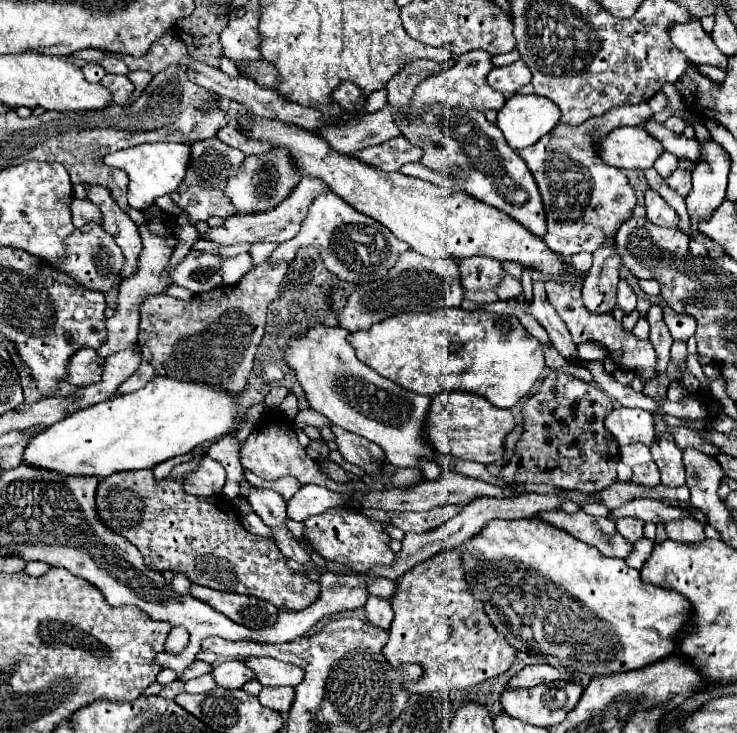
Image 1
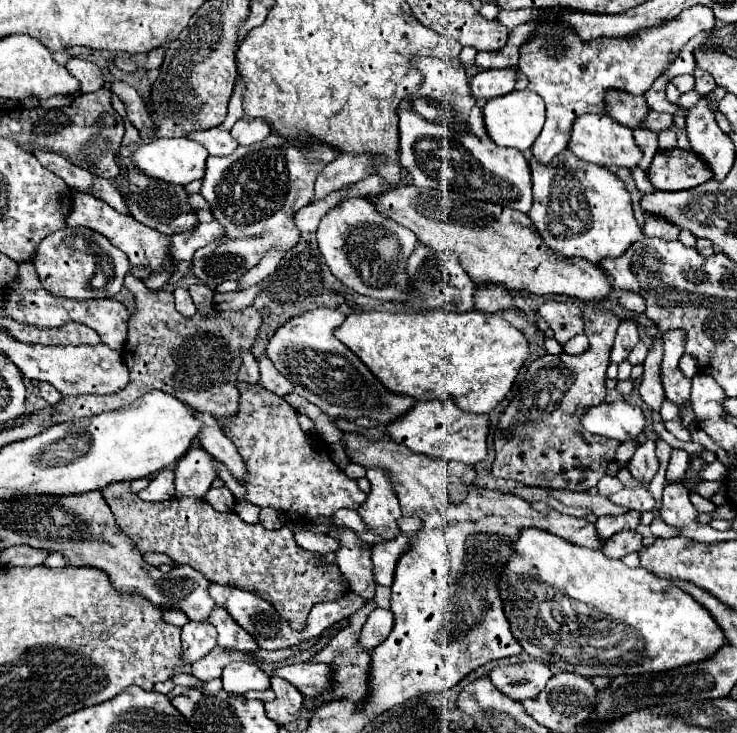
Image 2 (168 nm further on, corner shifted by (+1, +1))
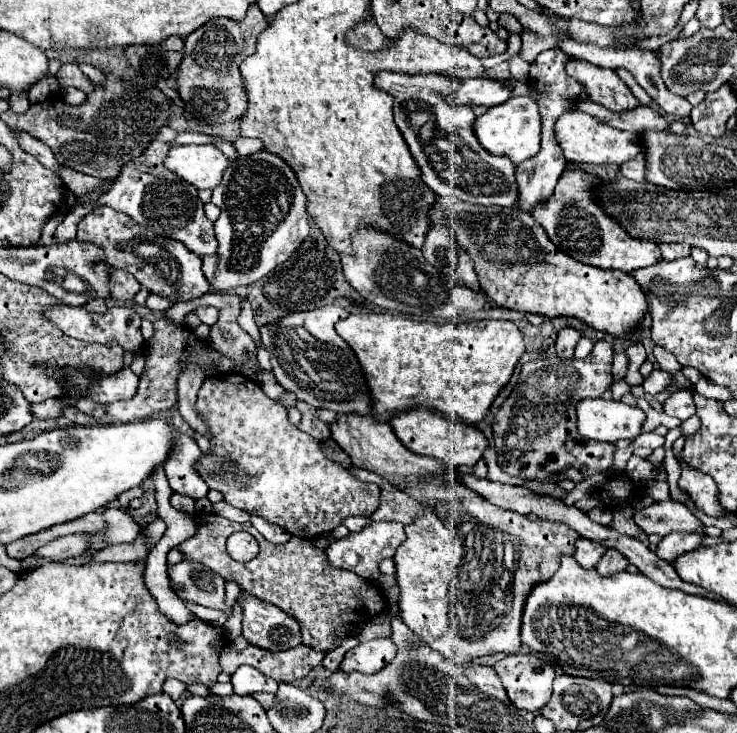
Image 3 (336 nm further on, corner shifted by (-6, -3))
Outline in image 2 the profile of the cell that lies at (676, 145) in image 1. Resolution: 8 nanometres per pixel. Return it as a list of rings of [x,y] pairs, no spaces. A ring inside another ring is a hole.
[[[607,93],[607,115],[621,125],[627,125],[631,129],[643,129],[647,113],[649,105],[643,95],[635,97],[629,93]]]

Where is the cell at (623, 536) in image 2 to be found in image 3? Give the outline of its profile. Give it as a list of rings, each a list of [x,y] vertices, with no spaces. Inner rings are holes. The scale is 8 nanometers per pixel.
[[[608,549],[608,551],[602,555],[602,559],[598,561],[596,571],[598,571],[602,577],[610,577],[612,573],[624,571],[626,567],[628,567],[626,557],[622,557],[616,549]]]

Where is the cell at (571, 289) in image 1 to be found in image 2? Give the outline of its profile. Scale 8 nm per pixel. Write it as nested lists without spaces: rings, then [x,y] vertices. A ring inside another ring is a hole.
[[[549,297],[539,307],[539,315],[551,327],[559,343],[567,343],[575,335],[583,333],[581,307],[569,297]]]

